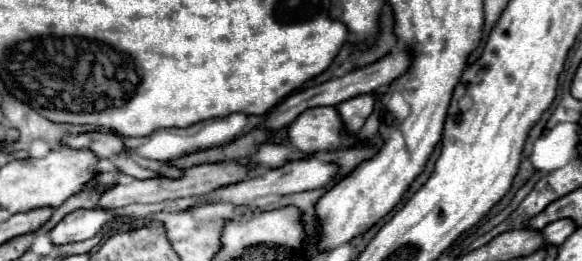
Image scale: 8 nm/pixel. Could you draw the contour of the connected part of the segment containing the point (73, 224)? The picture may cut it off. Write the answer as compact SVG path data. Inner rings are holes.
M76 209L50 231L50 241L54 245L64 245L90 239L112 219L116 219L116 215L110 209Z

